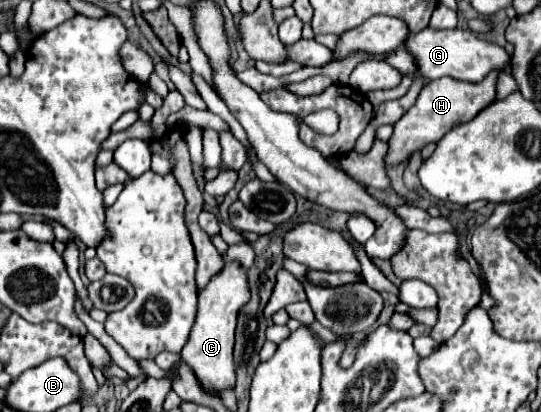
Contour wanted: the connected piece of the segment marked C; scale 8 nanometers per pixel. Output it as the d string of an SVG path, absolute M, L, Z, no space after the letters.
M228 262L224 268L212 276L212 280L200 290L198 294L198 310L196 322L192 326L190 338L182 348L182 360L194 368L200 384L216 394L222 388L234 386L234 362L232 362L232 348L234 348L234 330L238 322L238 314L244 304L250 300L250 284L248 274L240 262Z

